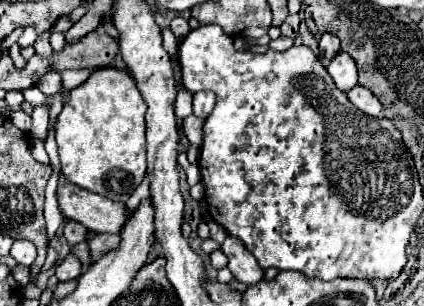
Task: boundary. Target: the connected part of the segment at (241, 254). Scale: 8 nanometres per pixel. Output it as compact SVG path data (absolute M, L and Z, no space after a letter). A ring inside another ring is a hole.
M226 236L224 244L222 244L222 252L228 256L228 260L230 260L228 268L236 280L252 286L264 278L264 270L258 268L256 258L244 248L242 240Z

